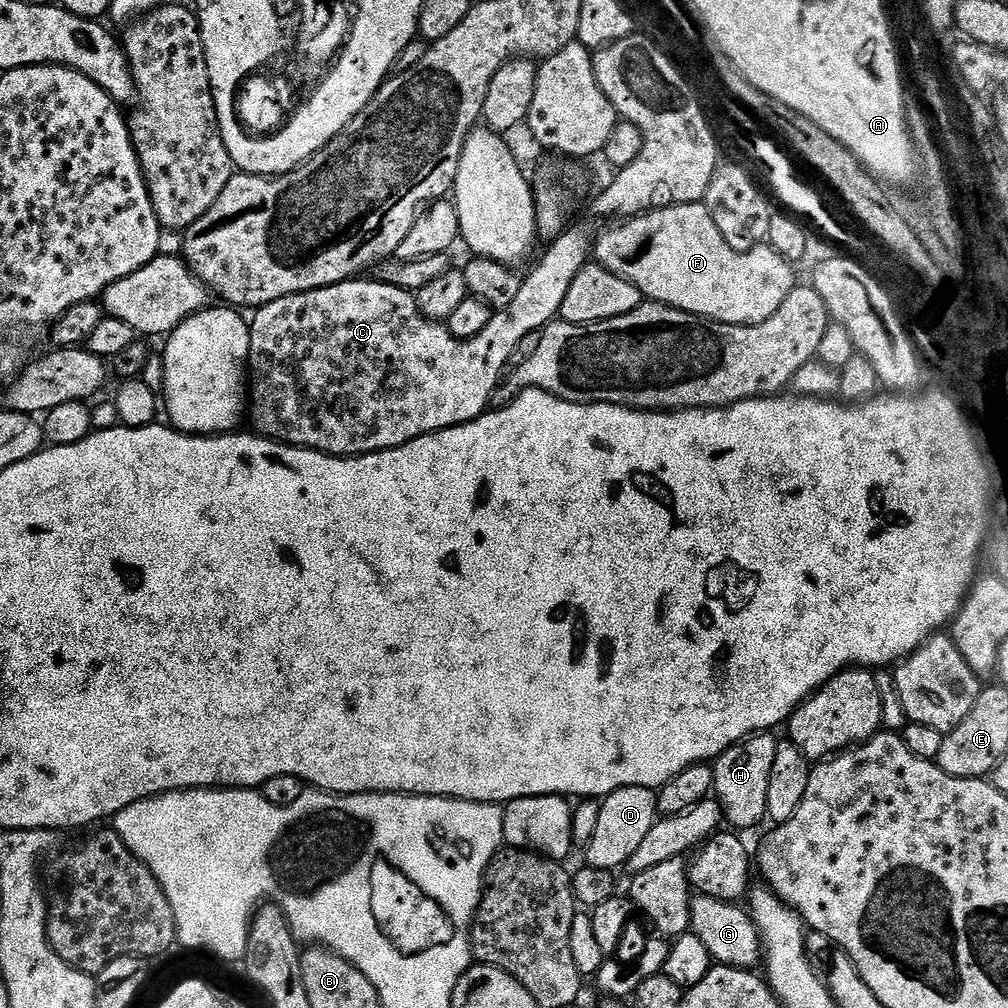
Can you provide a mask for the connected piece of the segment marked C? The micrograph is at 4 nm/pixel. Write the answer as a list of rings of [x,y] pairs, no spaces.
[[[564,231],[557,240],[551,241],[545,247],[548,249],[545,250],[540,264],[534,265],[532,273],[521,279],[520,289],[518,295],[514,297],[514,302],[510,302],[510,306],[493,311],[490,326],[486,326],[482,334],[474,334],[474,338],[469,340],[454,338],[443,323],[427,320],[425,316],[421,316],[413,293],[393,284],[385,284],[376,278],[343,280],[341,284],[331,284],[329,288],[315,288],[309,292],[299,292],[293,296],[278,298],[274,302],[263,304],[255,309],[253,316],[256,317],[251,317],[250,320],[250,354],[247,371],[250,377],[250,420],[252,416],[252,424],[257,428],[255,431],[265,440],[279,440],[281,444],[291,444],[294,448],[313,448],[315,452],[325,452],[328,456],[365,456],[367,452],[381,452],[387,448],[409,444],[422,434],[430,434],[443,428],[453,428],[459,424],[477,420],[479,416],[489,411],[494,390],[502,383],[500,371],[504,367],[505,369],[509,367],[508,359],[511,361],[515,357],[518,342],[522,342],[526,334],[540,332],[547,324],[559,317],[562,301],[566,298],[566,293],[570,291],[570,282],[574,282],[578,270],[582,270],[585,264],[589,263],[594,252],[593,241],[591,239],[588,241],[588,236],[584,232],[572,231]]]

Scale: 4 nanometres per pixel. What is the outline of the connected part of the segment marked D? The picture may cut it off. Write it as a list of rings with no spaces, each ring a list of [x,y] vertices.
[[[626,786],[603,797],[598,814],[598,827],[594,829],[594,838],[590,838],[586,845],[587,867],[623,869],[628,860],[634,858],[634,850],[638,850],[638,845],[646,839],[646,834],[654,830],[657,819],[656,792],[651,788]]]

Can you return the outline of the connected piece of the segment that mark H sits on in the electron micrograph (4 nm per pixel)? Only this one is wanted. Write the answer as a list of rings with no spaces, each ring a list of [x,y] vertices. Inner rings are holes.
[[[772,732],[747,736],[745,740],[730,746],[714,761],[714,796],[720,801],[724,820],[732,823],[729,825],[733,829],[756,828],[760,823],[765,823],[768,815],[766,797],[770,791],[770,769],[774,766],[774,754],[778,751],[778,740],[774,737]]]

